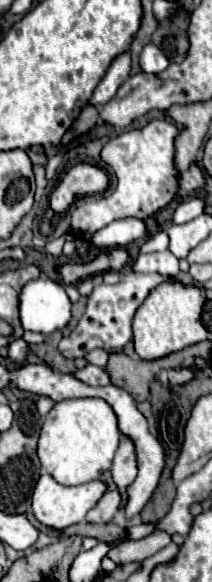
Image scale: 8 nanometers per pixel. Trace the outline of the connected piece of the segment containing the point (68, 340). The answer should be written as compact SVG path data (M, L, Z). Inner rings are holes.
M127 273L127 275L123 275L121 283L117 283L117 285L105 285L103 283L99 287L95 287L93 293L89 295L87 309L85 309L83 317L79 319L77 327L71 331L69 337L63 337L59 341L59 351L67 359L77 359L77 357L85 357L89 351L93 351L97 347L101 347L105 351L123 349L125 343L133 337L131 321L133 321L137 307L145 301L149 291L155 289L163 281L165 281L165 275L159 275L159 273L149 273L149 275Z

